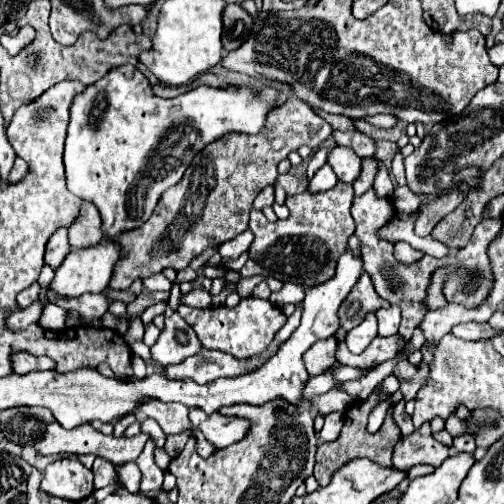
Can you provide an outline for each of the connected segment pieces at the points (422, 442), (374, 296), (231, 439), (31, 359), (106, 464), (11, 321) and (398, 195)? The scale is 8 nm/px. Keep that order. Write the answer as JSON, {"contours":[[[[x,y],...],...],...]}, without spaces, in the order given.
{"contours":[[[[430,422],[416,429],[410,437],[402,437],[394,447],[392,467],[408,471],[414,465],[430,463],[438,467],[450,455],[450,447],[432,437]]],[[[362,273],[358,283],[352,287],[352,293],[344,299],[344,305],[340,307],[338,315],[342,321],[342,331],[348,333],[350,329],[354,329],[356,325],[360,325],[360,321],[364,321],[366,313],[370,311],[378,311],[382,307],[388,307],[390,303],[384,301],[374,285],[372,279],[368,277],[368,273]]],[[[190,409],[190,421],[216,447],[226,447],[240,441],[250,427],[250,423],[240,417],[226,417],[218,411],[208,415],[202,409]]],[[[20,351],[20,353],[12,353],[12,369],[22,375],[30,371],[48,371],[54,369],[54,361],[50,361],[48,357],[36,357],[28,351]]],[[[96,457],[94,467],[92,467],[92,473],[94,473],[94,489],[112,485],[112,483],[118,481],[116,471],[114,471],[114,465],[110,461],[104,461],[102,457]]],[[[36,300],[34,301],[34,305],[30,305],[30,307],[22,309],[22,311],[10,313],[10,315],[6,317],[6,325],[8,325],[8,329],[24,329],[24,327],[30,327],[32,323],[38,321],[38,317],[40,317],[44,306],[45,304]]],[[[396,187],[394,197],[392,197],[396,211],[402,211],[402,213],[412,213],[414,207],[420,205],[418,201],[420,201],[420,197],[416,197],[408,187]]]]}

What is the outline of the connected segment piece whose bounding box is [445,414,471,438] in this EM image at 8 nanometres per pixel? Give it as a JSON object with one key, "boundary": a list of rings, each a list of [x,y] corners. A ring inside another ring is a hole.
{"boundary":[[[455,414],[450,415],[450,417],[445,422],[445,429],[452,435],[453,438],[465,434],[470,433],[468,429],[466,429],[466,425],[463,421],[461,421]]]}

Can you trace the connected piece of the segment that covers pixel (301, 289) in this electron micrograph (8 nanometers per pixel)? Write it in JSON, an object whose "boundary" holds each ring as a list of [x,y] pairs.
{"boundary":[[[286,282],[284,287],[276,293],[270,295],[270,302],[278,307],[285,304],[299,305],[305,296],[305,287],[303,285]]]}

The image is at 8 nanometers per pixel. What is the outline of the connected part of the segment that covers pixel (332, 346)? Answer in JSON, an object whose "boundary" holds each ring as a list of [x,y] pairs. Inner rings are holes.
{"boundary":[[[328,337],[328,339],[318,340],[314,343],[303,355],[309,376],[317,376],[324,373],[328,367],[332,367],[336,361],[336,357],[334,357],[336,349],[338,349],[336,337]]]}

